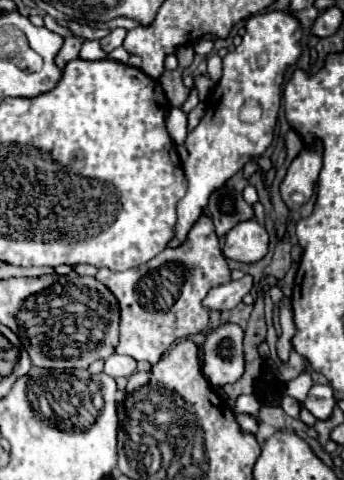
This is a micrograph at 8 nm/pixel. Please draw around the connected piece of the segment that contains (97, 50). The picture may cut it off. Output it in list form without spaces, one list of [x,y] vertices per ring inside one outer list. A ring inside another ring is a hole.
[[[85,41],[81,51],[79,51],[79,57],[81,59],[89,59],[89,61],[95,61],[95,59],[105,59],[107,55],[103,53],[103,49],[99,47],[99,41]]]

